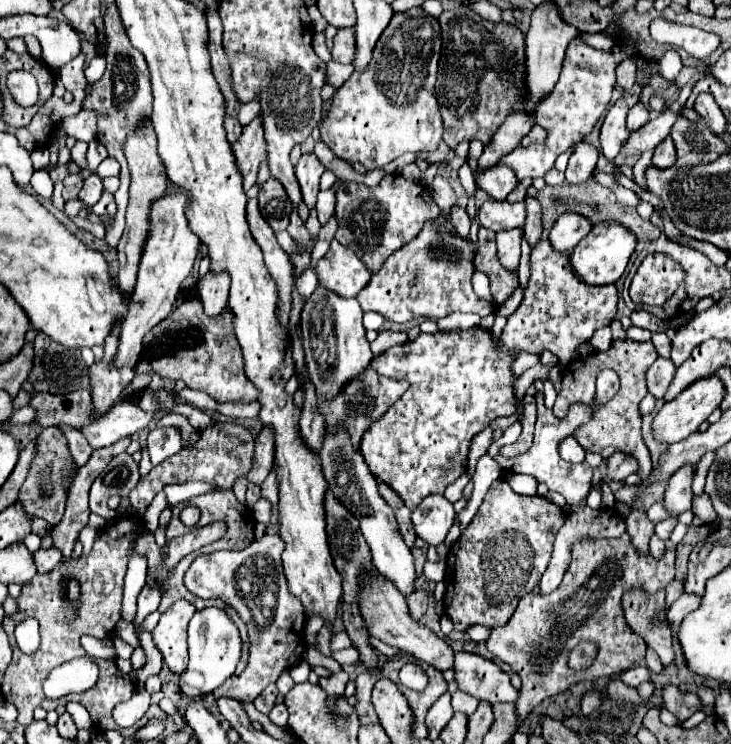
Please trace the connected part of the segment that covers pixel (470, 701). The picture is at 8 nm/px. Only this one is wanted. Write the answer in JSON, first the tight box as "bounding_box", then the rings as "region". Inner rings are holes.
{"bounding_box":[453,690,477,714],"region":[[[457,690],[457,692],[453,692],[453,710],[455,712],[463,712],[463,714],[471,714],[471,712],[475,712],[475,708],[477,708],[477,700],[475,698],[471,698],[471,694],[463,694],[461,690]]]}

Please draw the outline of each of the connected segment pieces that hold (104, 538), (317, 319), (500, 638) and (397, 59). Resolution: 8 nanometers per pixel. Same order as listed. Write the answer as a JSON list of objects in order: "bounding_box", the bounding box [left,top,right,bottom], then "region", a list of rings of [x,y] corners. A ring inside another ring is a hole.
[{"bounding_box":[1,518,165,724],"region":[[[121,518],[117,524],[111,524],[109,528],[103,528],[93,544],[93,550],[87,558],[81,562],[61,562],[53,572],[49,574],[37,574],[29,586],[23,588],[21,598],[17,600],[19,614],[17,618],[9,620],[5,616],[5,632],[9,636],[11,648],[13,648],[13,660],[5,670],[5,678],[1,684],[1,696],[7,702],[13,702],[19,710],[17,722],[29,724],[33,720],[33,710],[37,706],[49,706],[55,708],[55,700],[47,700],[43,692],[43,682],[51,674],[53,668],[79,658],[79,638],[83,634],[91,634],[97,638],[103,638],[109,630],[115,628],[117,620],[121,618],[121,603],[123,598],[124,578],[127,572],[127,562],[131,554],[145,556],[149,562],[149,576],[159,584],[159,578],[163,578],[165,568],[161,560],[161,548],[155,544],[153,534],[145,528],[145,524],[139,518]],[[63,576],[77,578],[81,582],[81,598],[77,612],[71,612],[71,602],[63,600],[59,594],[59,580]],[[23,618],[37,618],[41,626],[41,646],[35,654],[23,654],[15,642],[15,626]]]},{"bounding_box":[301,284,373,398],"region":[[[317,284],[313,296],[307,300],[301,314],[303,348],[309,366],[309,376],[319,396],[333,398],[345,382],[349,382],[363,368],[369,366],[373,354],[369,350],[361,318],[363,312],[355,298],[339,298],[337,294],[331,294],[331,290],[327,290],[325,286]]]},{"bounding_box":[487,536,675,726],"region":[[[629,536],[621,538],[583,538],[573,544],[571,564],[563,576],[563,582],[551,594],[531,592],[519,600],[519,606],[511,620],[499,628],[491,628],[487,650],[509,664],[523,680],[521,696],[517,700],[519,726],[525,716],[545,698],[567,690],[581,680],[595,680],[601,676],[613,676],[621,668],[631,668],[645,660],[647,644],[625,622],[623,594],[641,588],[647,594],[665,590],[675,580],[675,550],[667,550],[661,560],[653,556],[641,556],[633,550]],[[579,642],[597,644],[597,658],[585,670],[569,668],[569,654]]]},{"bounding_box":[321,8,443,170],"region":[[[411,8],[407,12],[393,14],[391,24],[381,34],[373,62],[365,72],[355,72],[351,78],[337,90],[335,102],[329,116],[321,126],[321,138],[327,146],[343,160],[355,164],[361,162],[367,170],[383,168],[405,152],[435,152],[443,140],[443,120],[439,114],[439,104],[435,98],[435,78],[437,64],[441,56],[441,30],[437,18],[423,12],[423,8]]]}]

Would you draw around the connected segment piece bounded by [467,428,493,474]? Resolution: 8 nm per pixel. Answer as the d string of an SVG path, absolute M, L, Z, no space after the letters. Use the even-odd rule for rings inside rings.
M485 428L483 432L479 432L479 434L473 438L471 448L469 448L469 460L467 460L467 470L469 470L469 474L473 474L477 460L487 452L487 448L489 448L489 444L491 444L491 434L493 434L493 432L491 432L489 428Z

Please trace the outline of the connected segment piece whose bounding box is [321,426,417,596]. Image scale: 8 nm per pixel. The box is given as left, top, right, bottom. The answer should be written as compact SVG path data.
M341 426L337 434L325 436L323 450L321 450L321 464L323 464L323 474L325 480L329 482L329 488L333 490L335 498L339 498L361 522L361 532L371 548L373 554L373 564L375 568L387 576L403 596L409 596L415 592L415 560L411 554L411 548L403 542L403 536L399 534L399 526L395 522L395 514L387 502L377 492L377 480L369 472L367 464L363 462L363 456L353 450L349 442L349 434Z

